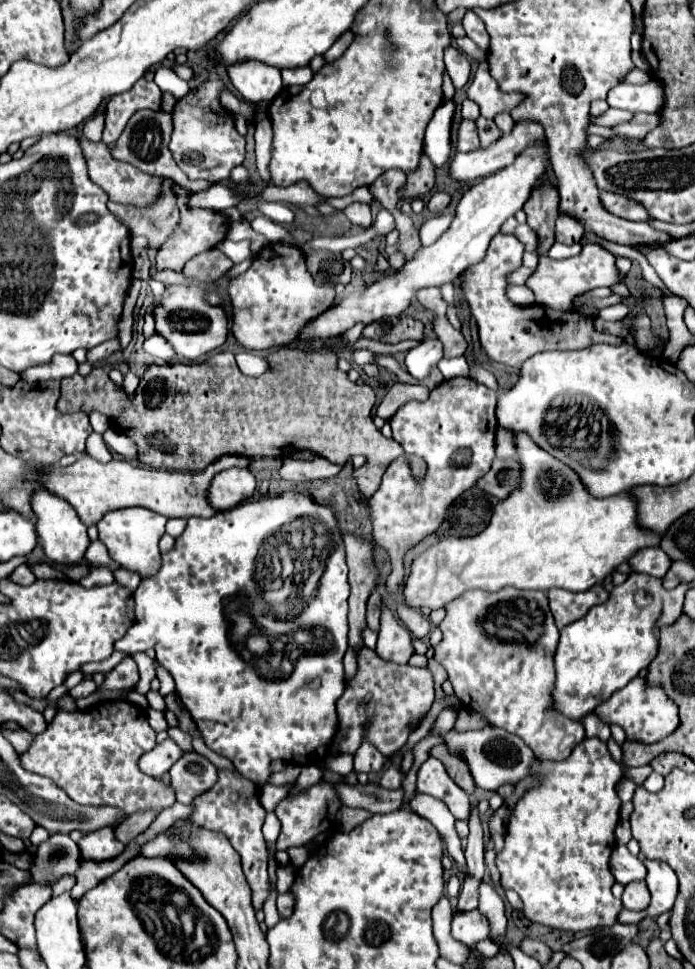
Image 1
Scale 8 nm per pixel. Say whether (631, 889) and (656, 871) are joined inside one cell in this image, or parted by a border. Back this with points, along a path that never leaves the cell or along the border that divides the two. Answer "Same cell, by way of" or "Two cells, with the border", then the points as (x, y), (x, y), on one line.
Two cells, with the border (624, 907), (627, 910), (631, 911), (641, 911), (644, 910), (650, 904), (650, 892), (647, 883), (644, 880)

